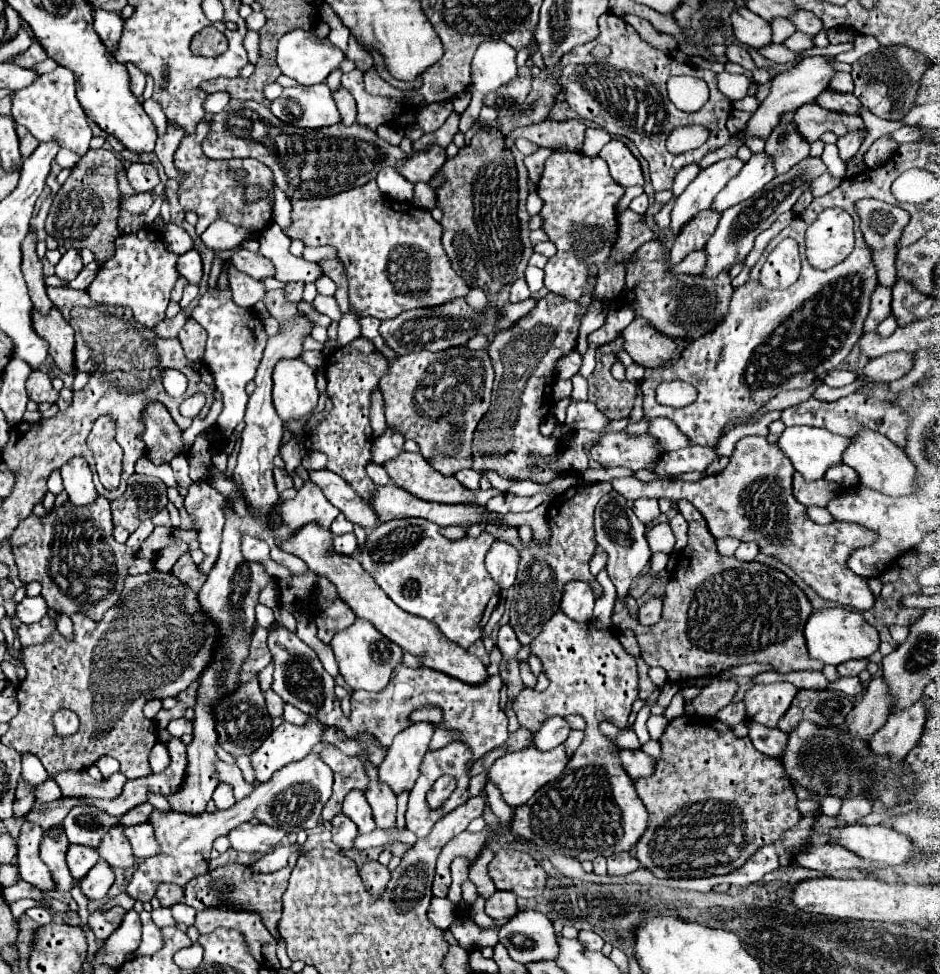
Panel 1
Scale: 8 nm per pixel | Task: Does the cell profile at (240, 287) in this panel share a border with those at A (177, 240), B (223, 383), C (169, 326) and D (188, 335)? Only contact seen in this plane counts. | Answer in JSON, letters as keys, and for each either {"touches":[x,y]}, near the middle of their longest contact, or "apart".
{"A":"apart","B":{"touches":[235,303]},"C":"apart","D":"apart"}

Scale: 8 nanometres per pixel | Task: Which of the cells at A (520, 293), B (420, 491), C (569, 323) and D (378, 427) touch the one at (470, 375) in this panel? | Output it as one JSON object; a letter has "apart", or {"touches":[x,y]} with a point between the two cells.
{"A":"apart","B":{"touches":[434,468]},"C":{"touches":[487,409]},"D":{"touches":[384,403]}}

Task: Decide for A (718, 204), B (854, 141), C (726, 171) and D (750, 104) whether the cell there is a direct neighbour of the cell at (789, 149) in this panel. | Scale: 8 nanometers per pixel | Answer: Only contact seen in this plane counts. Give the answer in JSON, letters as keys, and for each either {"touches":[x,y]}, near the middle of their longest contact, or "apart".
{"A":{"touches":[772,162]},"B":"apart","C":"apart","D":"apart"}

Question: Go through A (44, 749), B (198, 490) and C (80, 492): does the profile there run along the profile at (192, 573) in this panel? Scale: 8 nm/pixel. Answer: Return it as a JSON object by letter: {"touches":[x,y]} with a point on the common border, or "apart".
{"A":{"touches":[183,583]},"B":{"touches":[199,571]},"C":"apart"}

